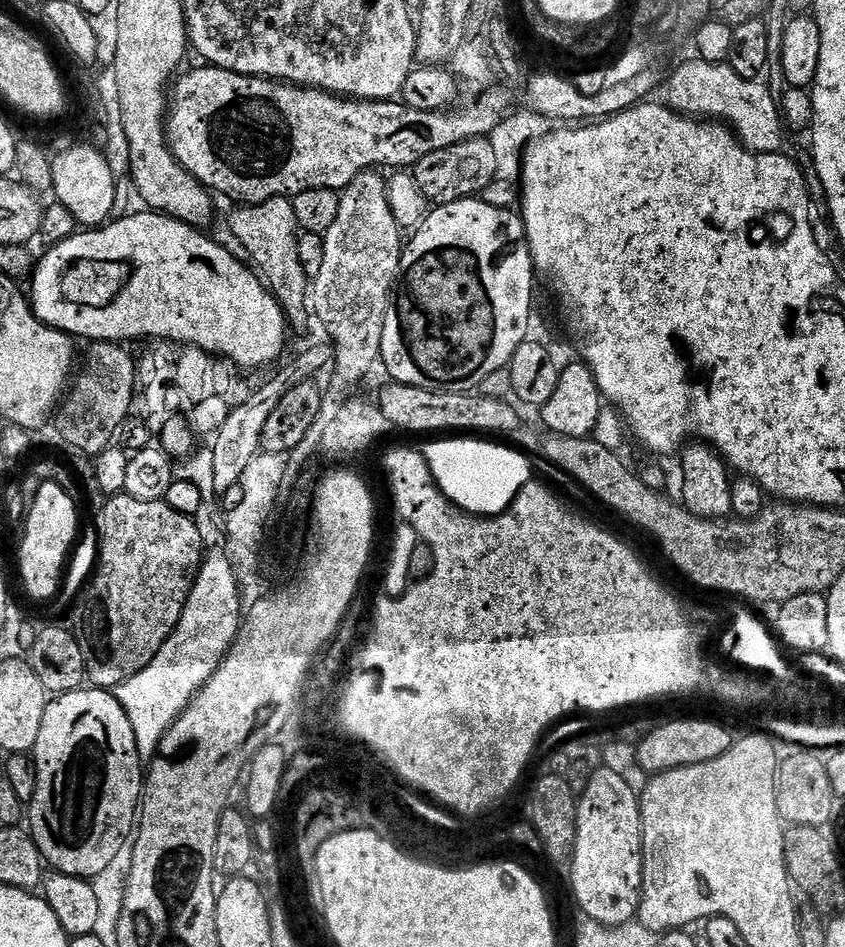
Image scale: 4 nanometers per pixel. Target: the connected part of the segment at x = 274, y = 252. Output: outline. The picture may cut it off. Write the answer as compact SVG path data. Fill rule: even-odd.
M272 196L261 204L240 206L235 210L237 212L228 220L233 238L244 247L243 255L251 261L272 297L279 302L289 325L295 331L296 328L300 332L306 331L308 316L310 320L310 278L306 270L302 270L302 261L298 259L301 230L298 218L294 218L291 199L286 196Z

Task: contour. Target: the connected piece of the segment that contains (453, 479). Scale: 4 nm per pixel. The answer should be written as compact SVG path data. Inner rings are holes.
M432 438L423 449L436 485L451 504L473 516L499 516L511 502L508 500L508 447L488 438Z

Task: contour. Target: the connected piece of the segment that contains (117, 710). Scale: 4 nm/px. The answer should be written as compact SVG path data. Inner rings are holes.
M95 686L49 699L38 742L30 755L36 762L36 789L26 808L26 824L47 867L71 876L97 878L119 858L124 843L129 843L138 824L146 785L134 726L130 726L126 710L115 694Z

